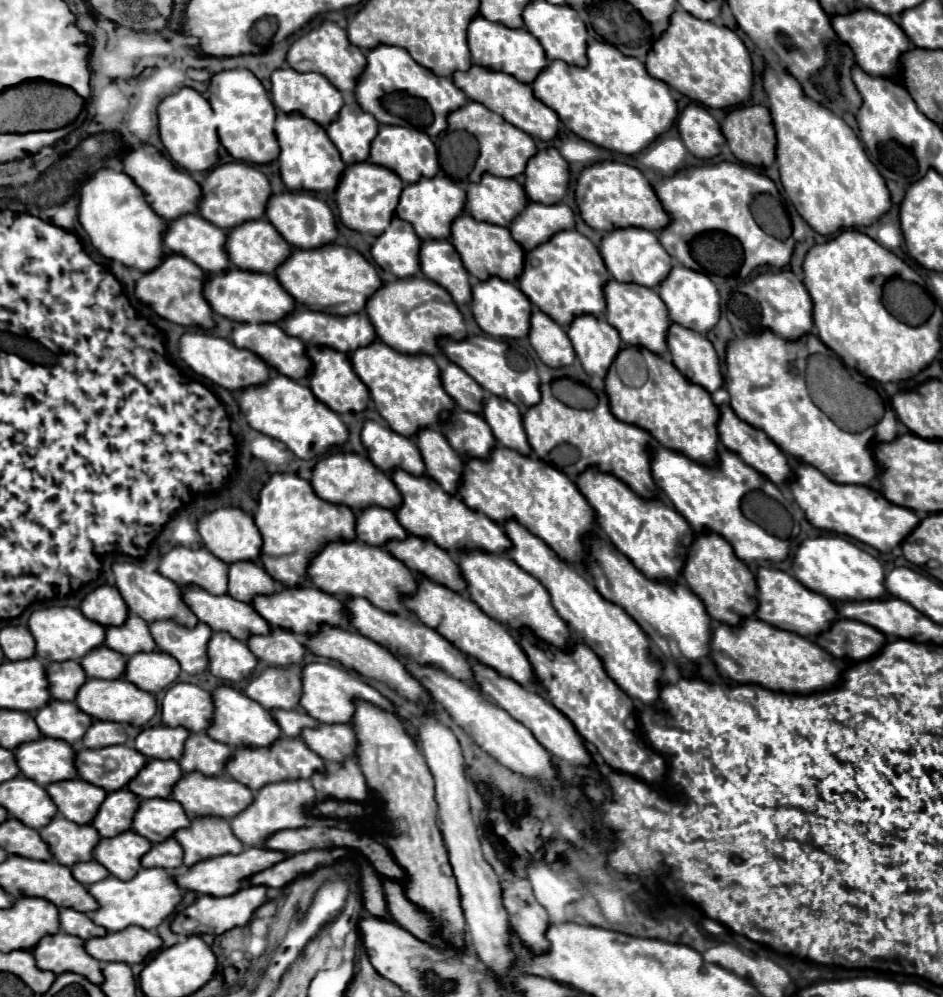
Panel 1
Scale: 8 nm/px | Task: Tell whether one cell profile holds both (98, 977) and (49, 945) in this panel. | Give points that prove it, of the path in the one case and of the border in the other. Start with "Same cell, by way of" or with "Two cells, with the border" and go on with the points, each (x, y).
Same cell, by way of (73, 962)

